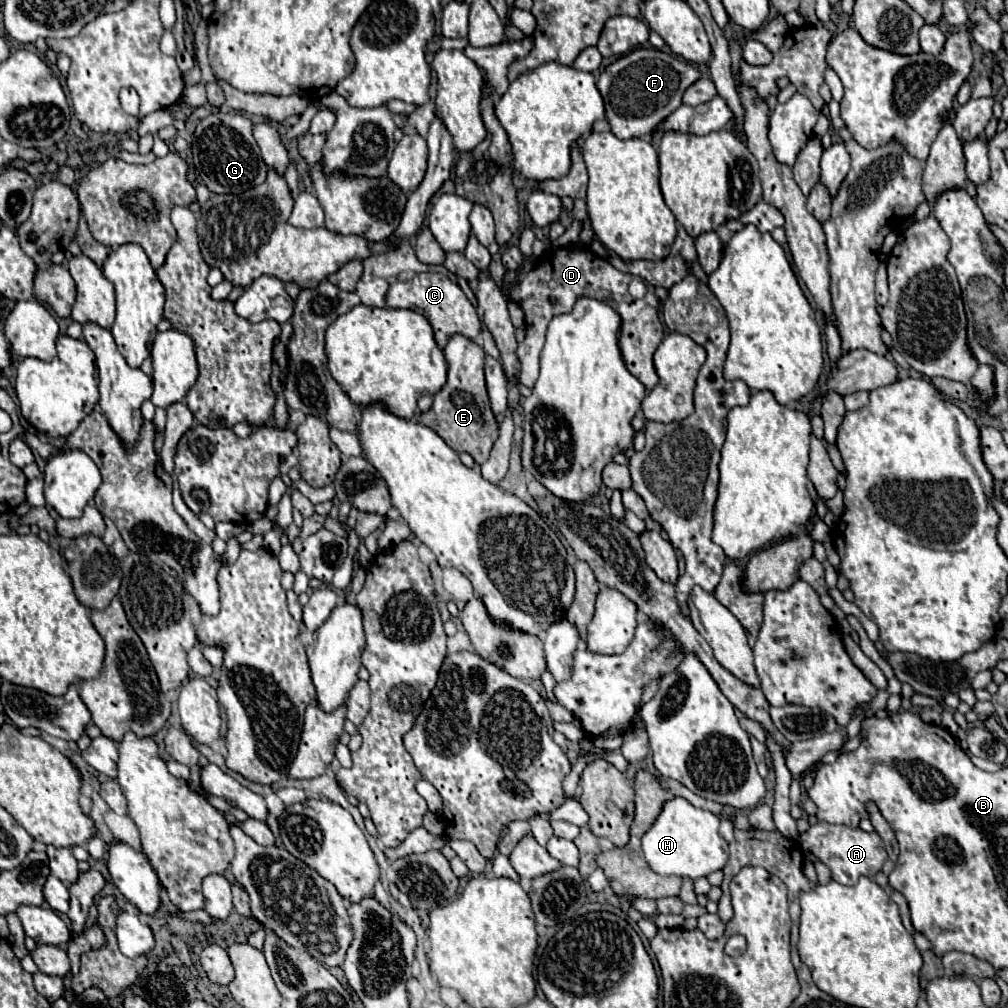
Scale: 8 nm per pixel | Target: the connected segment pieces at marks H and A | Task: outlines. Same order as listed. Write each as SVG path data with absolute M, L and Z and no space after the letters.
M672 797L662 805L654 825L642 837L642 849L648 865L658 875L678 875L698 879L726 865L728 843L720 835L720 819L704 809L694 807L682 797Z
M816 823L806 833L802 833L798 841L800 847L810 851L818 861L822 861L830 869L832 879L842 885L854 885L862 875L872 879L882 869L882 863L888 857L878 833L866 833L862 829L850 829L846 825Z

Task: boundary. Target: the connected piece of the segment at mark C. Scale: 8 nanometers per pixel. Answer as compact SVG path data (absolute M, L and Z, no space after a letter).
M420 273L420 275L414 275L410 281L392 281L388 295L386 295L386 307L388 309L412 309L424 315L434 329L434 337L440 349L446 347L448 339L454 333L460 333L468 337L470 341L476 341L482 329L482 323L478 319L474 305L466 299L466 295L456 283L452 283L446 275L440 275L440 273Z

